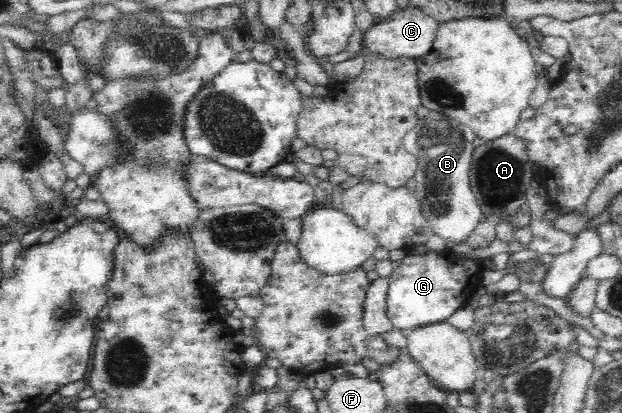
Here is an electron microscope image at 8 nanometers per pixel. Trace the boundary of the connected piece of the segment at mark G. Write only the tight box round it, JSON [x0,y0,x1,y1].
[386,249,485,336]

